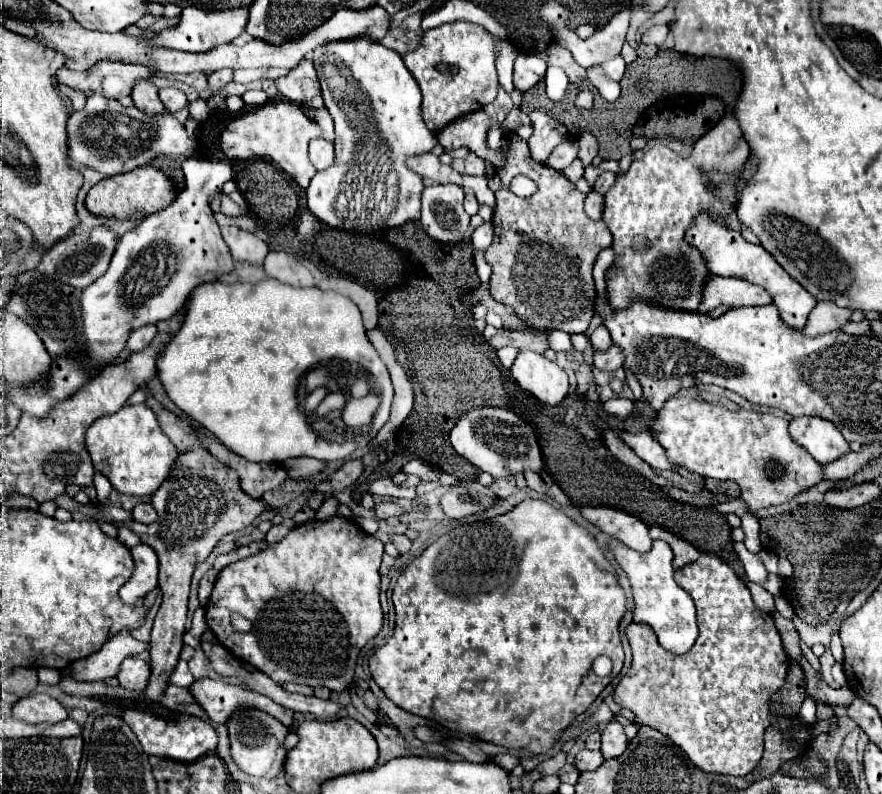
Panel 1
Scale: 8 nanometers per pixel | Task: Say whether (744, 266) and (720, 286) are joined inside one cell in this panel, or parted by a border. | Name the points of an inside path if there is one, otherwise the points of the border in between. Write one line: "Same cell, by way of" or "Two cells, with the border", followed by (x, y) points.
Two cells, with the border (712, 275), (718, 275), (721, 277), (734, 277), (761, 286), (773, 298), (773, 303)

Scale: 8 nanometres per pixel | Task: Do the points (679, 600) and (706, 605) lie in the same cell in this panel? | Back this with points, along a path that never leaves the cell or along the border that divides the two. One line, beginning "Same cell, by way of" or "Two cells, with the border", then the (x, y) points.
Two cells, with the border (695, 644), (698, 637), (696, 604), (694, 604), (691, 596), (676, 580), (674, 576), (676, 570)

